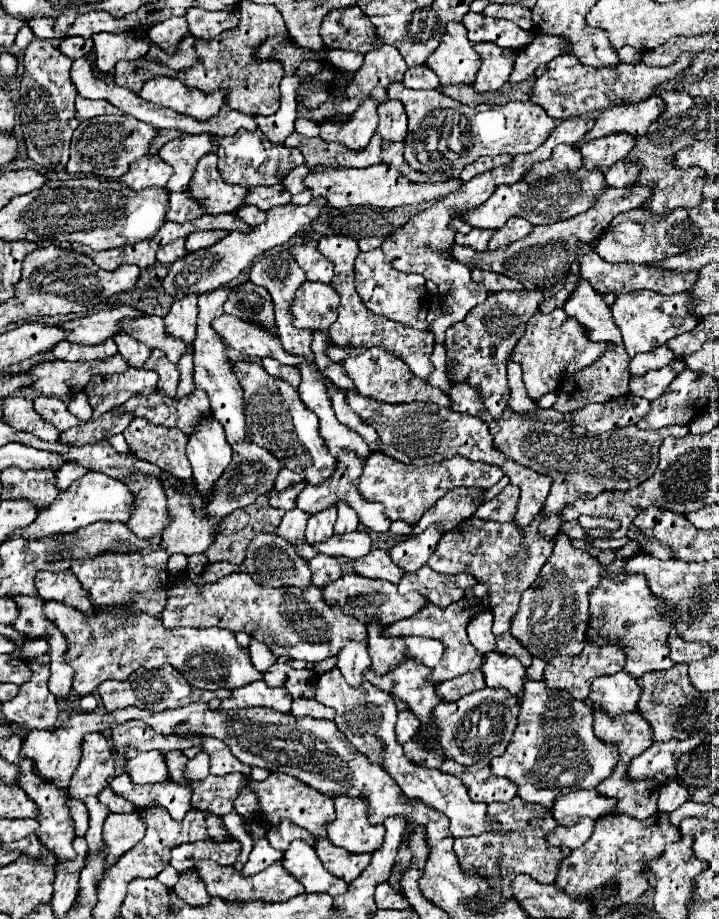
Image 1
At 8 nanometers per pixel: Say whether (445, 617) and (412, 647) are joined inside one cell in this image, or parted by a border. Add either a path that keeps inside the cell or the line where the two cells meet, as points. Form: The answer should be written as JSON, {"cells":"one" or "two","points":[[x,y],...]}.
{"cells":"two","points":[[386,629],[385,636],[425,637],[440,640],[442,645],[445,645],[445,651],[441,662],[432,669]]}

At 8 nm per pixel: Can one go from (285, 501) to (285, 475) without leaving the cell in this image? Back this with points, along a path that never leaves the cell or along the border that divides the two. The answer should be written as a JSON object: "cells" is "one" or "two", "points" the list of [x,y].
{"cells":"two","points":[[274,491],[281,493],[283,492],[283,490],[286,490],[289,486],[292,486],[296,483],[300,483],[300,481],[304,479]]}

